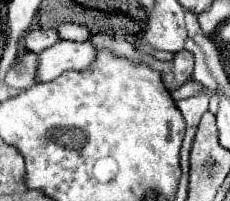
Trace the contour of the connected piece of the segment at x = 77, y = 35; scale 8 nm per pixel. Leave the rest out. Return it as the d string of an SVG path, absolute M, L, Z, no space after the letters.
M62 24L58 26L58 34L64 40L74 40L74 42L86 42L92 38L92 32L80 24Z

